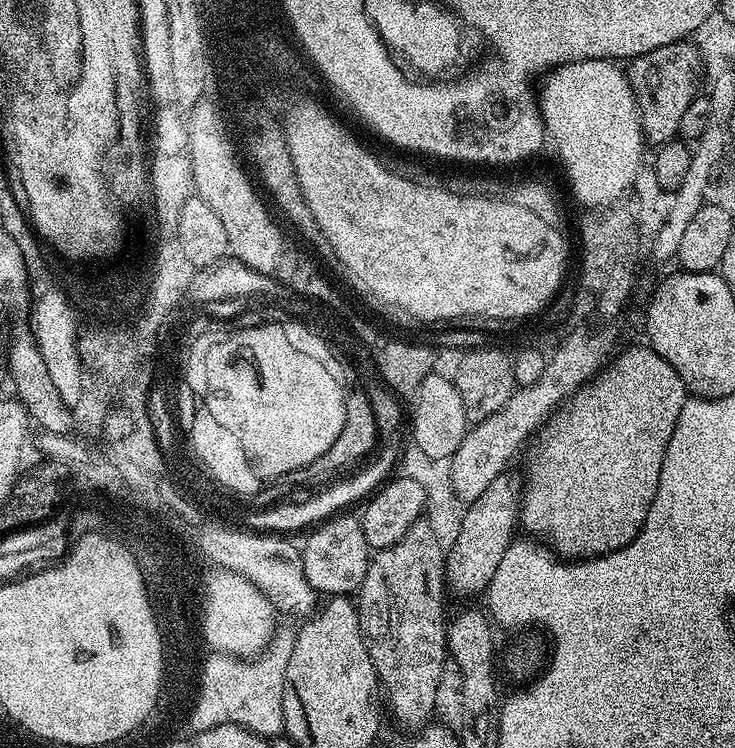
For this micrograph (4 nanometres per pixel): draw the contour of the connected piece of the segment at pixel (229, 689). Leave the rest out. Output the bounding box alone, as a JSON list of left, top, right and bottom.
[193,631,294,732]

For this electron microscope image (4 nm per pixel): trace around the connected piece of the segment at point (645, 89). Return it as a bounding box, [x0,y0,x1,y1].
[627,42,701,146]

